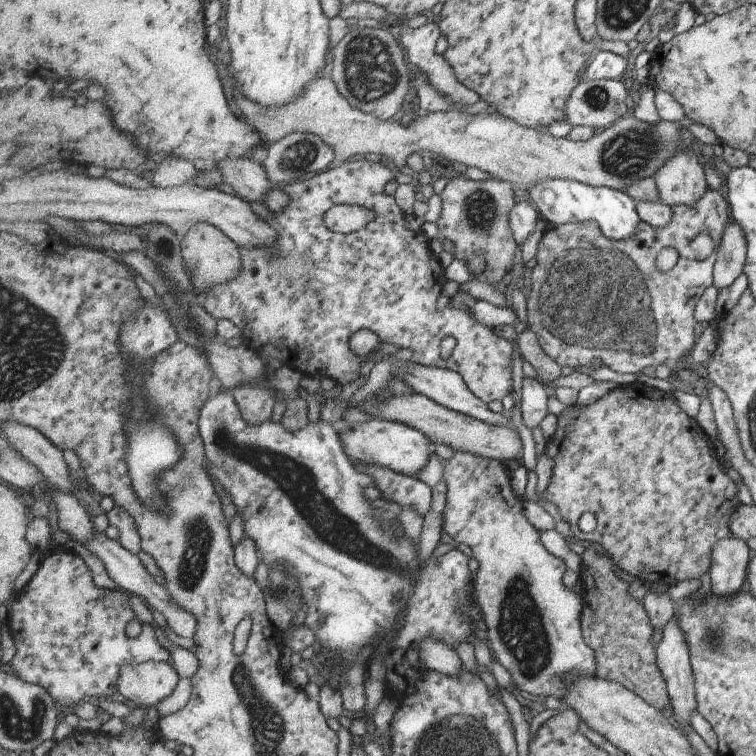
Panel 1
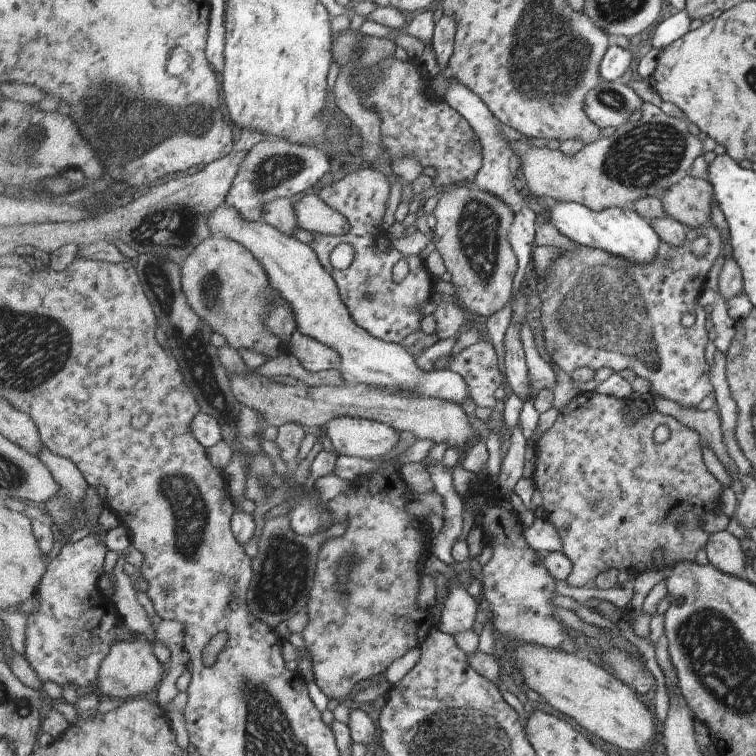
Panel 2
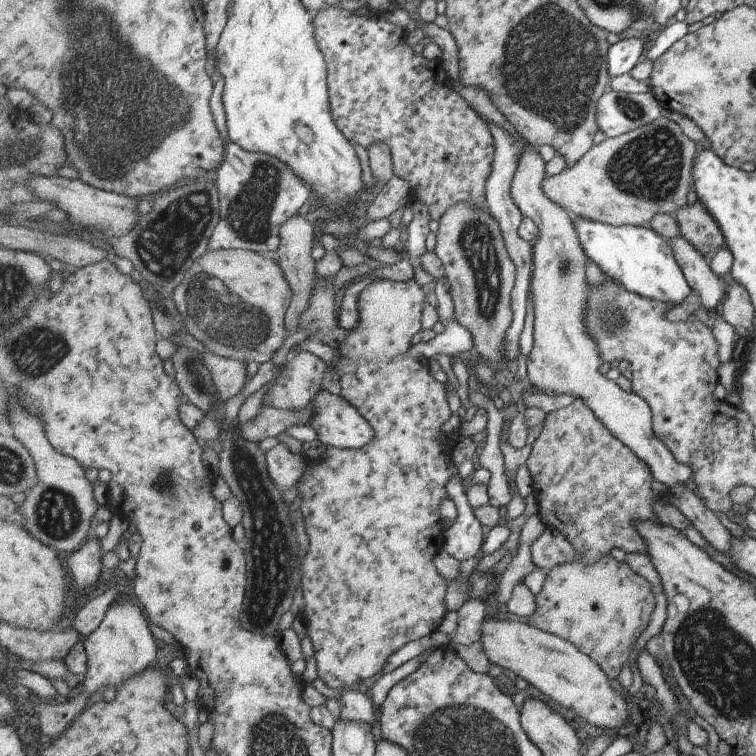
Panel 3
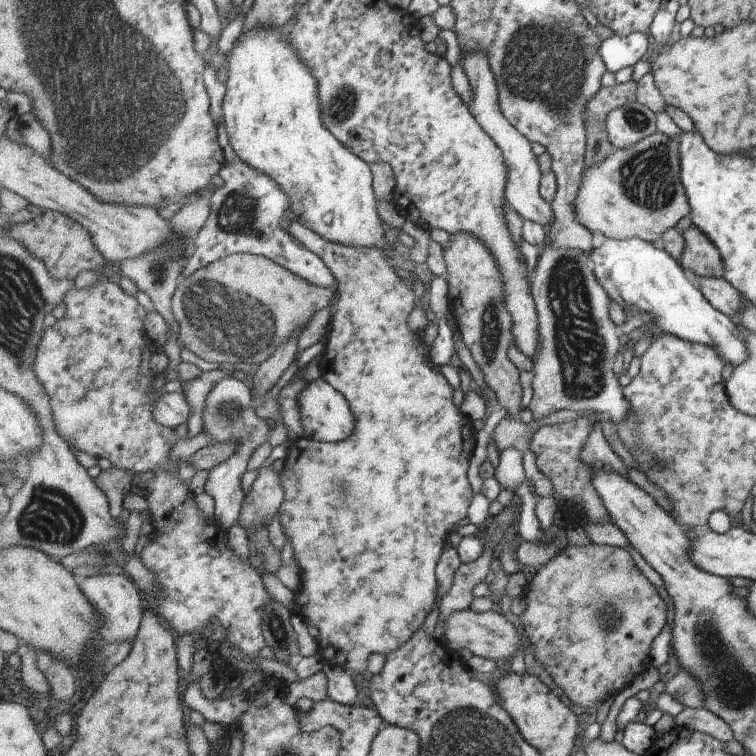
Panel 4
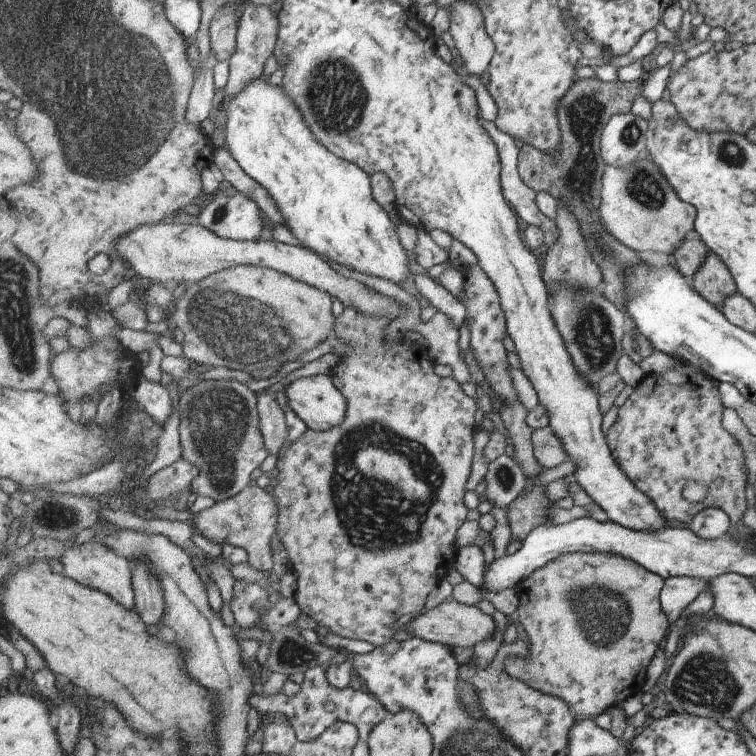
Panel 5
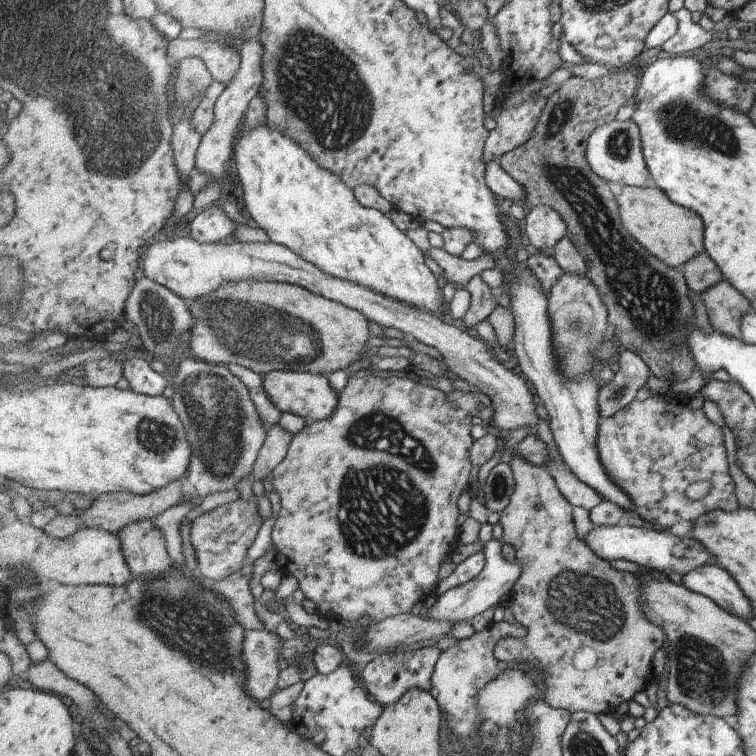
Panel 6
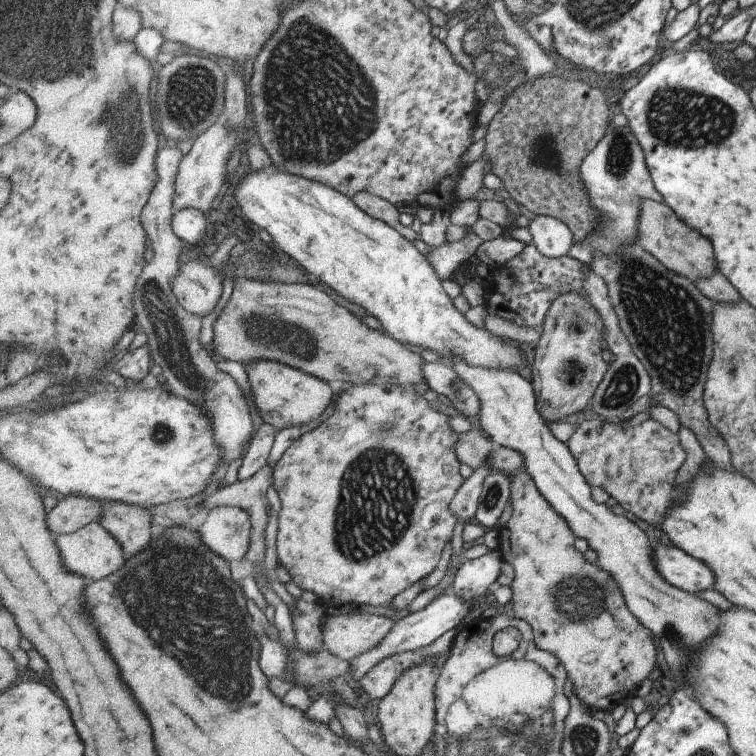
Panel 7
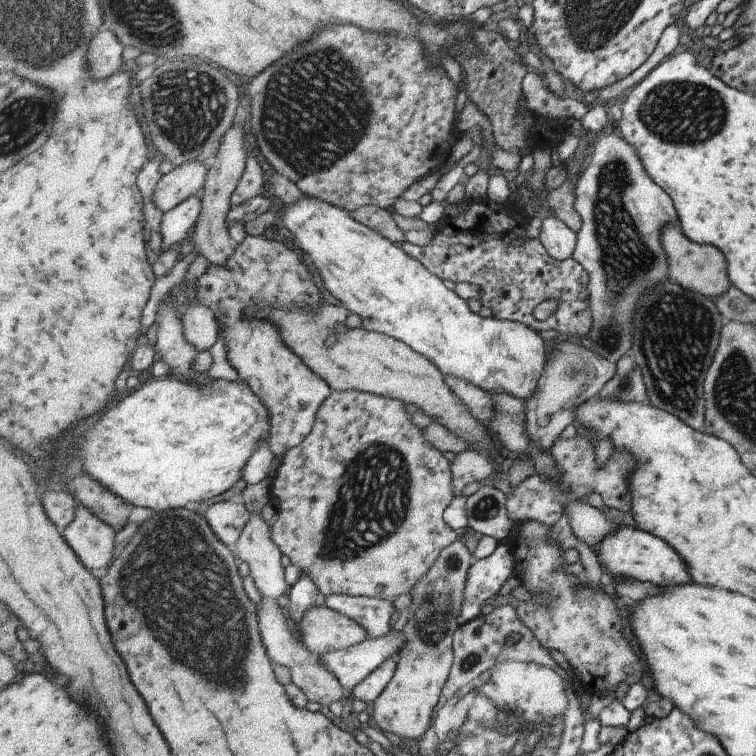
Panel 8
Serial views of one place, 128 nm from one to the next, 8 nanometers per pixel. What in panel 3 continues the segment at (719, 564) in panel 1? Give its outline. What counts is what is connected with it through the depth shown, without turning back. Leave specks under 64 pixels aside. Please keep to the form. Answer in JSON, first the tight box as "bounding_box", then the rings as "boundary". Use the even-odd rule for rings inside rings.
{"bounding_box":[513,146,730,554],"boundary":[[[527,146],[527,152],[519,160],[517,174],[513,178],[513,198],[524,216],[531,218],[540,229],[540,238],[533,246],[532,301],[534,304],[534,347],[527,361],[528,379],[541,393],[551,396],[572,395],[587,400],[605,427],[617,436],[631,451],[651,466],[658,482],[668,486],[666,495],[693,525],[705,541],[722,554],[729,554],[730,533],[721,525],[712,511],[697,498],[687,486],[693,468],[691,464],[677,461],[673,452],[657,438],[654,432],[653,412],[643,396],[626,392],[601,372],[603,358],[599,344],[587,332],[587,302],[593,287],[587,282],[587,254],[584,252],[573,218],[565,208],[553,202],[543,190],[546,163],[535,147]]]}

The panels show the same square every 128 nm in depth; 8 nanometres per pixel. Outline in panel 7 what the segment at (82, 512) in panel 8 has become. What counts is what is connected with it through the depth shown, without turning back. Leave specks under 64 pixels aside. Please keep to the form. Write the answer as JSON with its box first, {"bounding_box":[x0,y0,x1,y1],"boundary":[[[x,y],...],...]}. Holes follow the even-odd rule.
{"bounding_box":[56,522,125,582],"boundary":[[[91,522],[88,526],[81,528],[72,534],[59,535],[56,538],[63,564],[69,572],[83,576],[89,582],[107,578],[115,574],[117,570],[125,568],[124,548],[99,522]]]}

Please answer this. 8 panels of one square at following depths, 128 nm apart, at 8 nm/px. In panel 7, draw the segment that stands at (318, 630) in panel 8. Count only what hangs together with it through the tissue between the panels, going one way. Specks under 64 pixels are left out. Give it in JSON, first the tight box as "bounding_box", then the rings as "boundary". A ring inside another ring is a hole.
{"bounding_box":[322,611,397,661],"boundary":[[[328,611],[324,617],[322,632],[326,649],[349,661],[381,646],[397,626],[397,620],[365,612]]]}

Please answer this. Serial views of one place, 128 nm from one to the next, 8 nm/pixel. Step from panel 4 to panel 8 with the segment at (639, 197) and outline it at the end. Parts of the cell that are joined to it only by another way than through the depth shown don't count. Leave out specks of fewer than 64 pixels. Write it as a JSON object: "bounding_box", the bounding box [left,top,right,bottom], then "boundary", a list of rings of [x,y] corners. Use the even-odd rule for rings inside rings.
{"bounding_box":[661,224,731,300],"boundary":[[[681,224],[665,226],[665,230],[661,234],[661,244],[663,245],[663,250],[667,252],[669,276],[675,283],[681,284],[687,290],[693,290],[693,292],[697,292],[697,294],[711,300],[715,296],[721,296],[725,292],[725,288],[731,285],[727,268],[725,268],[724,254],[721,254],[721,251],[715,246],[697,244],[697,242],[687,238]]]}

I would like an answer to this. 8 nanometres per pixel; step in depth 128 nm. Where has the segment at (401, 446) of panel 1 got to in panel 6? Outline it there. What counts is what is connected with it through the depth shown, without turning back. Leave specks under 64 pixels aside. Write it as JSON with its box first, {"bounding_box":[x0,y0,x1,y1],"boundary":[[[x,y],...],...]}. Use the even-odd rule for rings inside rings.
{"bounding_box":[263,371,339,421],"boundary":[[[273,371],[264,374],[263,378],[270,401],[281,412],[295,414],[307,421],[322,421],[331,417],[339,406],[339,396],[335,396],[324,375],[310,371]]]}

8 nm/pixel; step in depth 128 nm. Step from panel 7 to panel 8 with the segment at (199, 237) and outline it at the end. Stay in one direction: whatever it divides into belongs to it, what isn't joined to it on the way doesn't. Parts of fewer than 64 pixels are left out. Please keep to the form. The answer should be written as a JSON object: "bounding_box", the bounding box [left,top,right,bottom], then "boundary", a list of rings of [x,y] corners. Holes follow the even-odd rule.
{"bounding_box":[161,195,201,246],"boundary":[[[193,195],[177,208],[165,213],[161,226],[163,241],[167,246],[178,244],[190,236],[193,226],[201,216],[201,195]]]}

